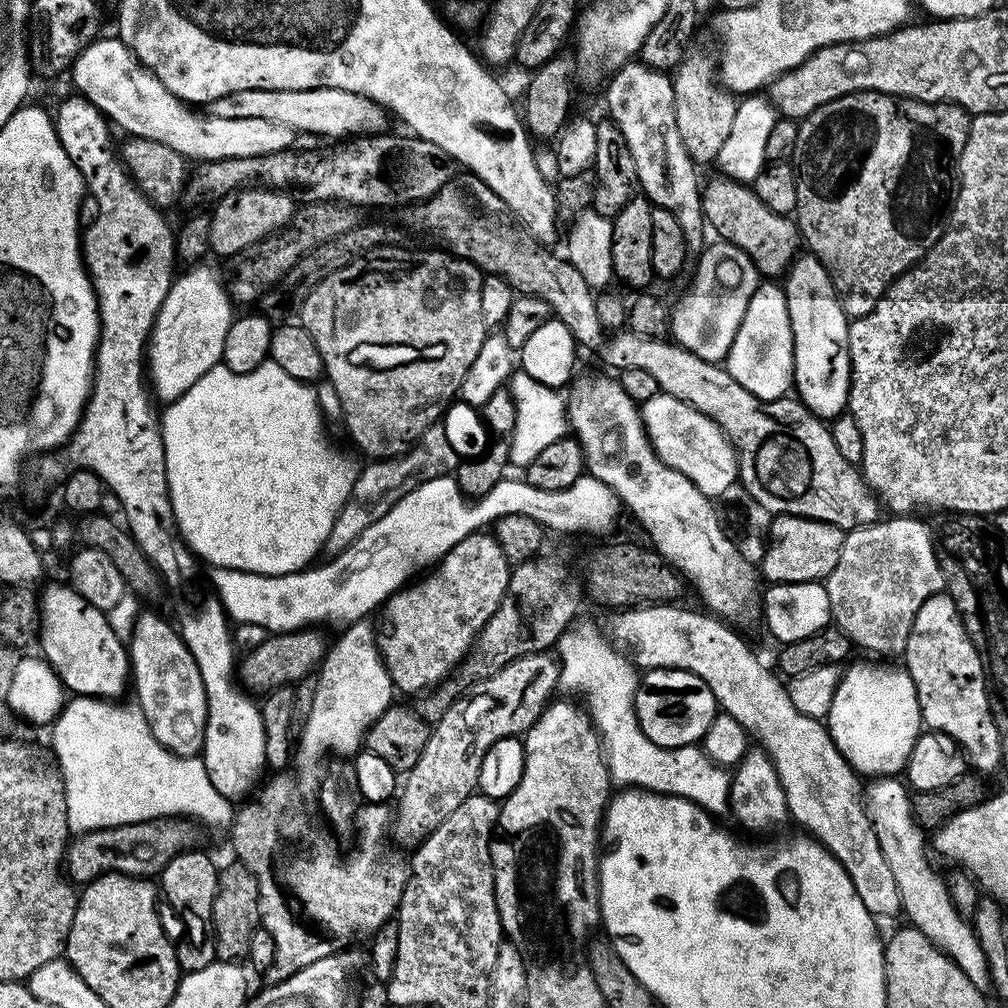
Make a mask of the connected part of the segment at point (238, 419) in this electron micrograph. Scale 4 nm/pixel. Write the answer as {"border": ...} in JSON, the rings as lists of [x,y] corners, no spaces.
{"border":[[[265,362],[252,372],[232,372],[217,366],[206,376],[198,378],[190,390],[183,392],[178,399],[171,401],[162,412],[164,453],[166,454],[166,474],[168,493],[172,499],[172,509],[176,515],[176,526],[184,541],[201,561],[209,560],[209,565],[217,568],[237,568],[243,572],[257,572],[267,576],[285,576],[301,571],[313,563],[312,560],[327,545],[328,535],[342,510],[357,478],[357,465],[352,465],[340,452],[335,452],[324,437],[324,424],[320,421],[322,404],[316,400],[316,392],[311,383],[295,380],[282,366]]]}

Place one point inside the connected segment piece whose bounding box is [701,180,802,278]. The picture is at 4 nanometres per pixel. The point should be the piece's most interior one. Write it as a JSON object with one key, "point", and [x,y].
{"point":[737,215]}

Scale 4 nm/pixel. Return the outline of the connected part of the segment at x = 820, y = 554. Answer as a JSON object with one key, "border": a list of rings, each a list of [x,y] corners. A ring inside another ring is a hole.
{"border":[[[777,515],[771,521],[770,539],[762,553],[763,579],[768,579],[772,584],[827,581],[834,566],[838,566],[838,554],[844,545],[845,535],[845,529],[838,528],[835,524],[827,524],[824,520],[812,520],[809,516]]]}

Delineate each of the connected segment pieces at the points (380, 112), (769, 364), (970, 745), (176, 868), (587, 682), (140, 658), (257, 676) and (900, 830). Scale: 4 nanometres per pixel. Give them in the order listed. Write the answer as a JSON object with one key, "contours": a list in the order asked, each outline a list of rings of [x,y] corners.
{"contours":[[[[337,88],[304,91],[244,90],[212,100],[209,115],[218,118],[262,118],[277,126],[296,128],[312,134],[344,138],[365,132],[378,132],[386,122],[385,109],[368,96]]],[[[774,282],[761,283],[751,296],[742,326],[726,357],[728,373],[760,400],[780,400],[789,395],[794,381],[794,342],[788,303],[783,289]]],[[[937,594],[922,602],[902,653],[902,664],[916,687],[921,721],[931,731],[941,732],[955,740],[967,763],[971,767],[973,764],[977,773],[999,769],[1002,742],[992,717],[984,661],[972,645],[951,596]]],[[[196,851],[179,852],[158,876],[158,888],[163,899],[165,896],[169,906],[180,915],[180,920],[188,931],[188,940],[192,943],[176,944],[178,966],[184,974],[206,970],[206,966],[215,964],[218,959],[216,935],[212,933],[214,894],[218,887],[218,864],[215,864],[206,853]]],[[[584,624],[580,632],[574,632],[564,632],[558,641],[559,687],[565,688],[568,694],[580,691],[588,699],[586,707],[596,731],[600,733],[608,774],[613,781],[620,786],[683,796],[709,814],[727,813],[730,808],[728,792],[732,789],[729,769],[711,760],[703,747],[664,748],[651,741],[640,728],[636,717],[638,669],[635,663],[623,651],[615,652],[608,645],[609,637],[595,632],[590,625]]],[[[141,611],[136,617],[130,637],[130,680],[134,688],[136,684],[134,700],[161,746],[176,756],[199,757],[208,717],[206,690],[194,654],[184,645],[179,631],[169,624],[156,612]]],[[[315,627],[299,629],[295,632],[277,632],[269,635],[261,645],[245,651],[244,661],[238,664],[238,680],[249,693],[269,694],[276,688],[295,685],[297,682],[311,677],[324,663],[330,649],[330,640],[323,636],[323,631]]],[[[896,778],[889,779],[887,784],[888,796],[867,797],[866,804],[870,809],[872,826],[876,829],[880,849],[884,852],[884,860],[890,866],[900,891],[900,907],[903,915],[908,915],[907,923],[911,927],[926,934],[926,938],[930,938],[942,948],[952,960],[962,962],[960,964],[962,974],[966,974],[966,978],[970,978],[970,982],[974,982],[976,988],[987,989],[990,977],[988,963],[982,954],[982,946],[976,937],[973,925],[969,921],[967,924],[963,914],[956,909],[956,904],[952,901],[955,900],[953,893],[948,891],[945,877],[943,875],[940,877],[932,869],[932,864],[924,853],[925,833],[912,814],[909,789],[903,783],[900,785]]]]}

